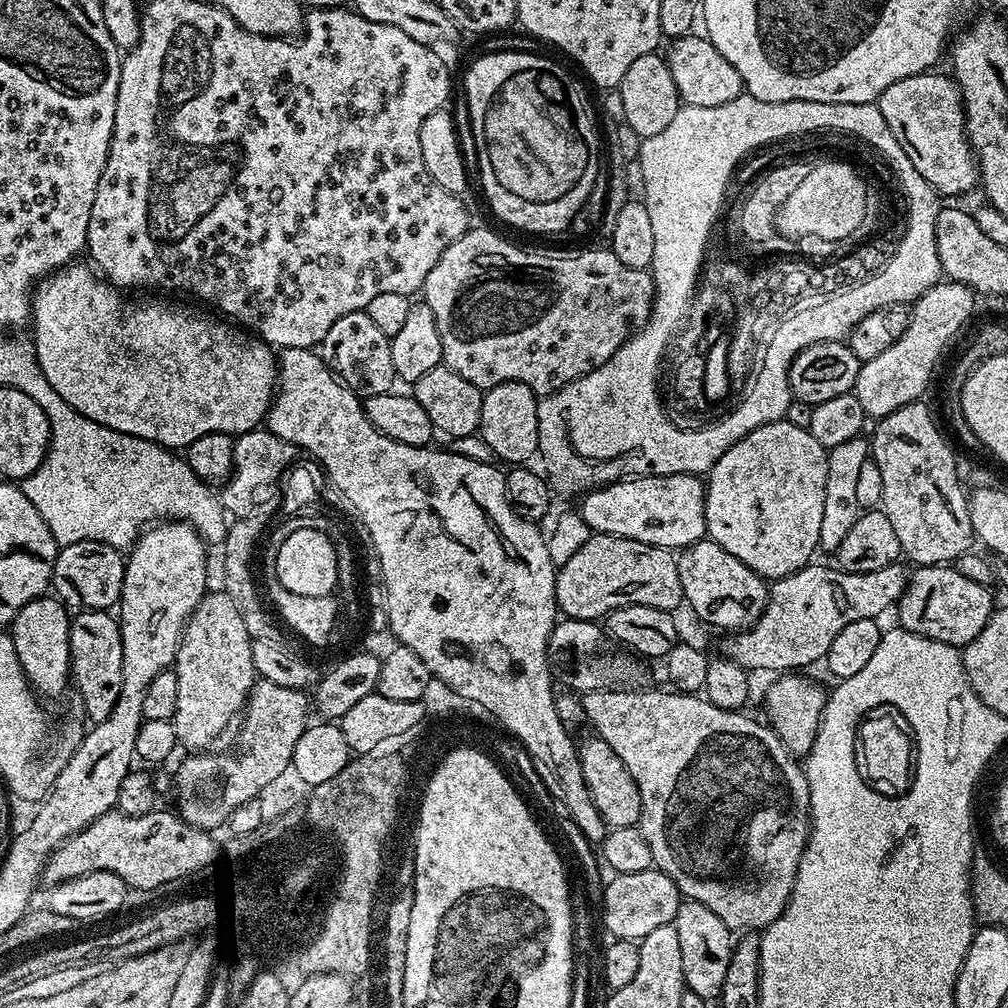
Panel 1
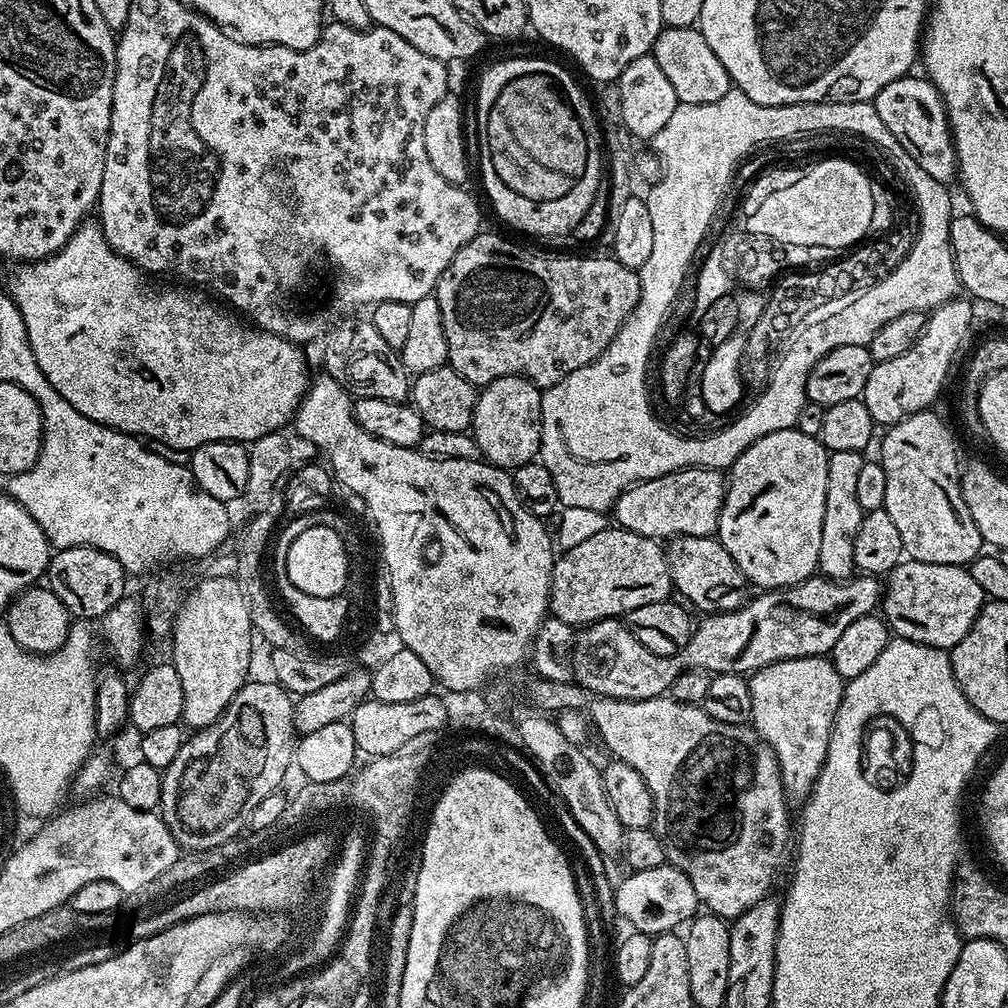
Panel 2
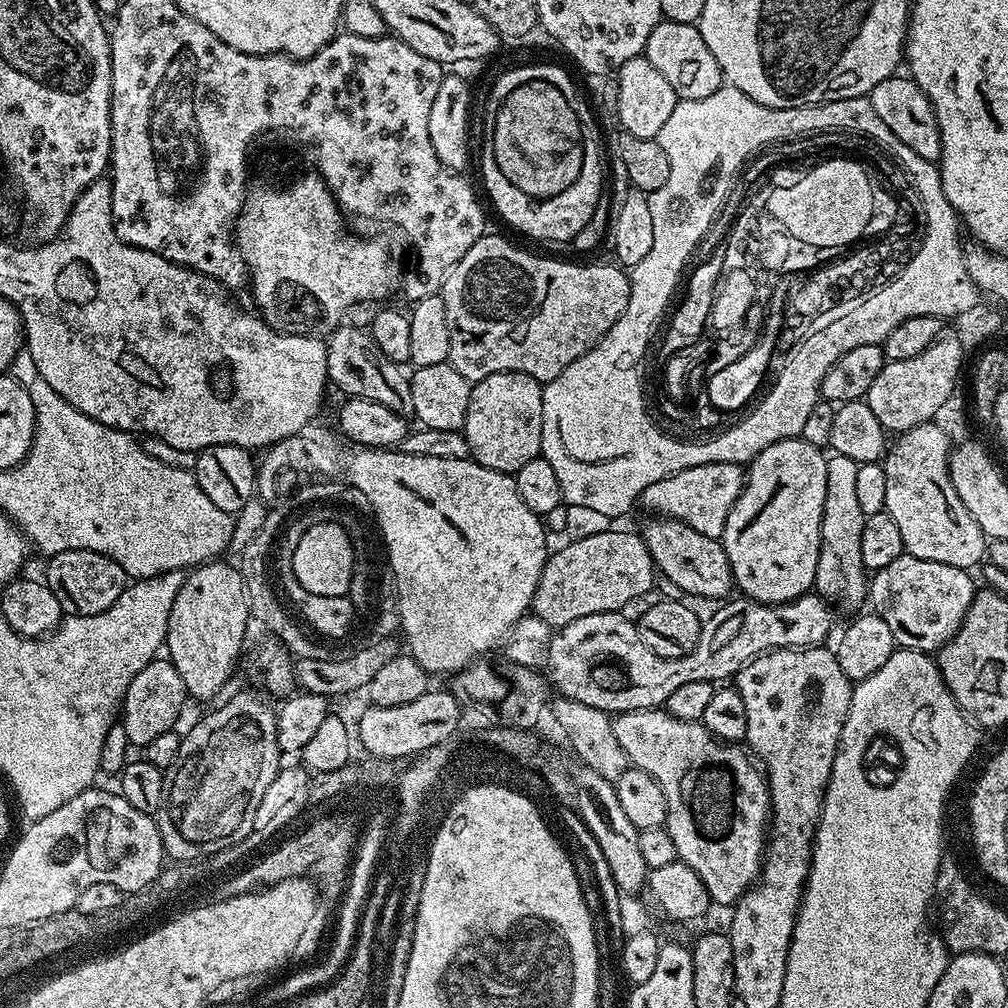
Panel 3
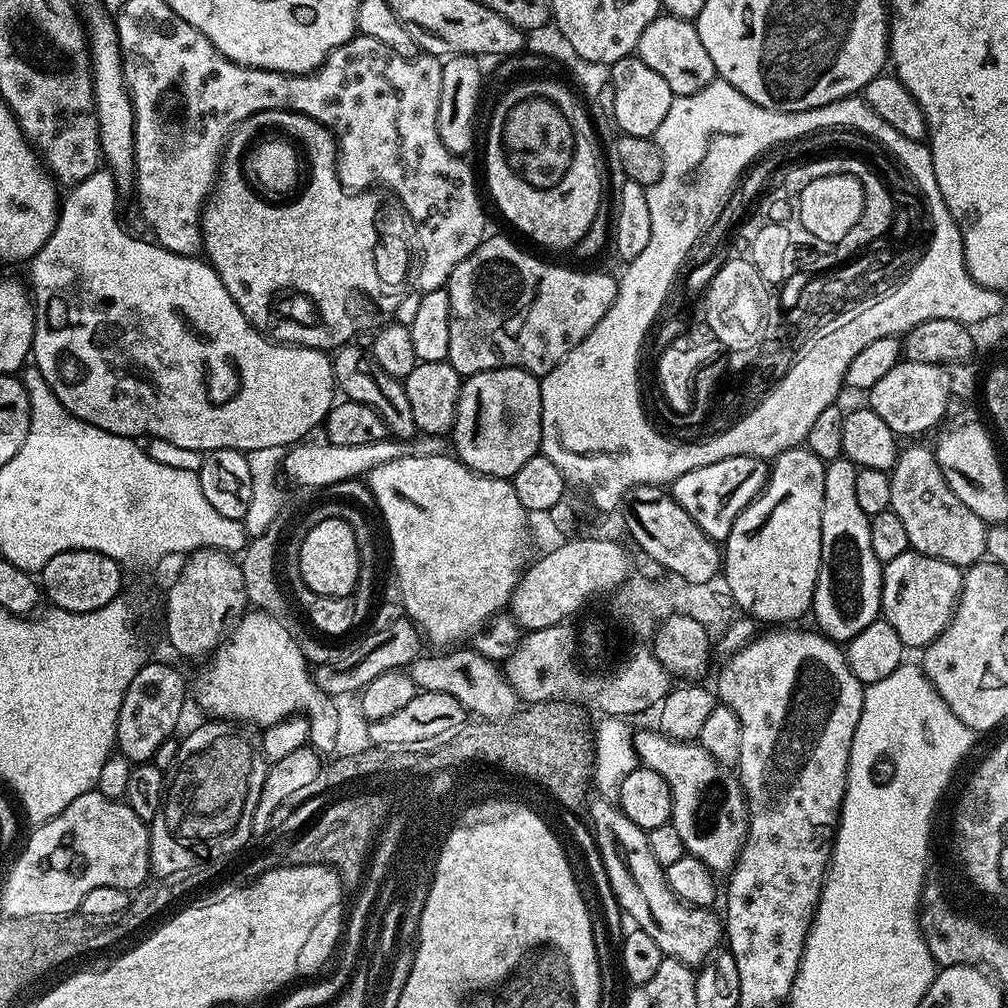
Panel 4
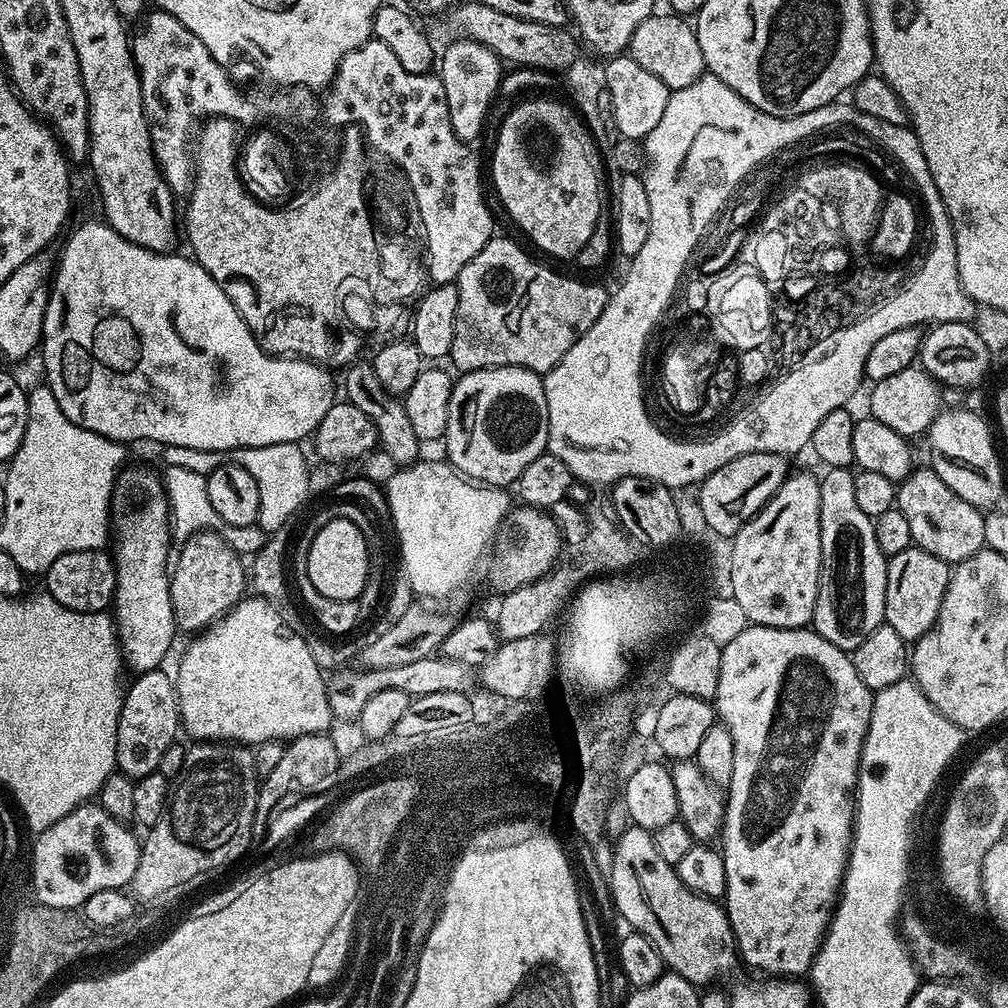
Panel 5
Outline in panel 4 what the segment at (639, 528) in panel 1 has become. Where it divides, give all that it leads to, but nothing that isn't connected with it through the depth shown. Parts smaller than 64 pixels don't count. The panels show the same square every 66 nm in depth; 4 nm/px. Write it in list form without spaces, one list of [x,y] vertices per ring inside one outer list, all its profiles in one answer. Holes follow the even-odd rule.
[[[735,456],[722,458],[722,462],[710,462],[710,466],[698,466],[690,474],[682,474],[670,485],[670,495],[694,518],[696,525],[711,540],[723,542],[728,539],[734,518],[754,502],[754,498],[768,483],[769,465],[759,456]]]

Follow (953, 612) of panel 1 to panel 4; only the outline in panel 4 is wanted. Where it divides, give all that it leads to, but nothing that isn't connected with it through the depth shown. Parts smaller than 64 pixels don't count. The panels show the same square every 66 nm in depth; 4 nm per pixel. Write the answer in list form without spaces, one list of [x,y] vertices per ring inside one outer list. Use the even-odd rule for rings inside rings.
[[[909,550],[898,554],[898,558],[890,558],[890,562],[883,565],[882,590],[880,591],[880,610],[882,618],[894,626],[898,638],[902,638],[905,649],[923,650],[927,648],[942,630],[950,622],[952,612],[956,609],[956,603],[960,597],[960,587],[964,581],[961,569],[948,561],[939,560],[936,557],[928,557],[926,554]]]

